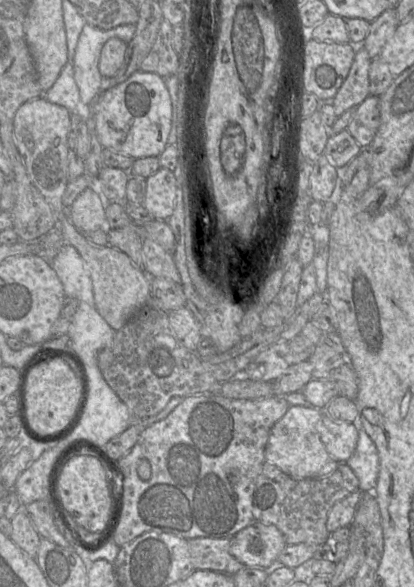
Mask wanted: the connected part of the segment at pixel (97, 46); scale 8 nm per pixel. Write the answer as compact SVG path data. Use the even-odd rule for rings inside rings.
M85 24L78 39L73 62L74 80L79 89L81 107L93 104L101 92L103 77L99 72L99 59L104 44L111 38L129 43L135 31L135 24L120 25L109 30Z

